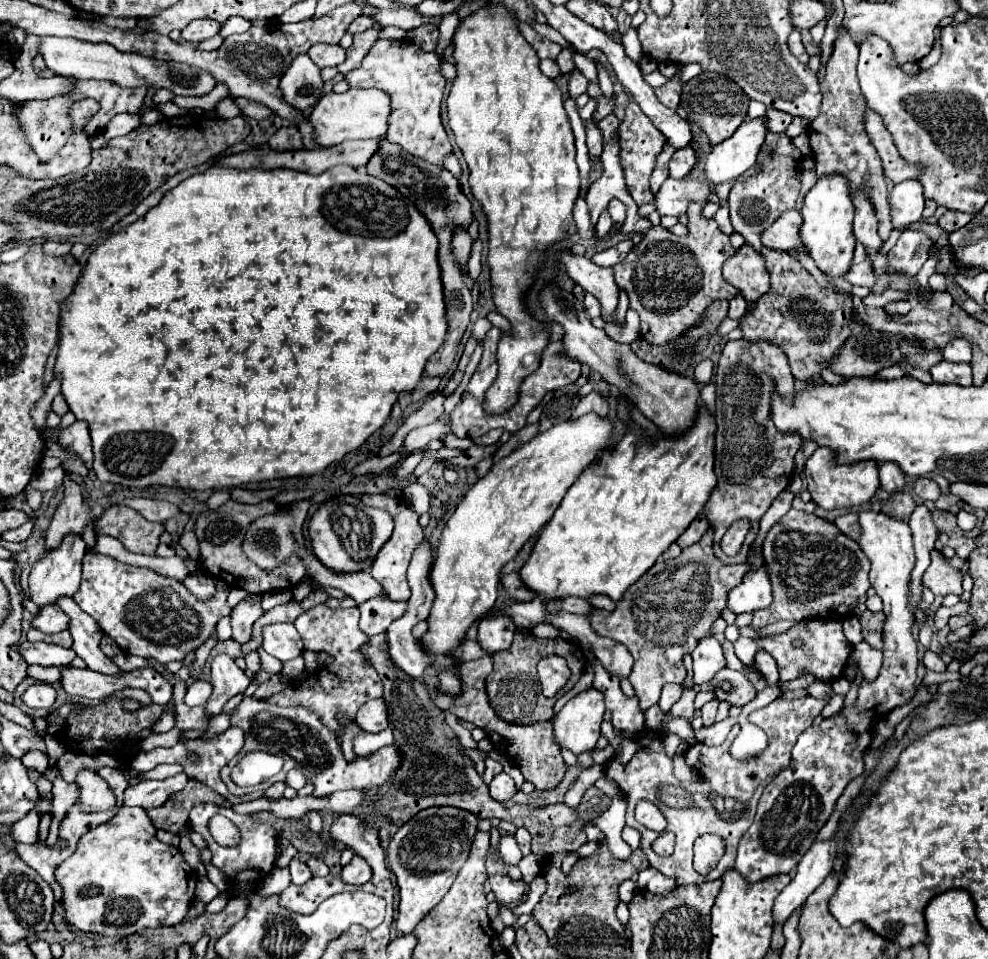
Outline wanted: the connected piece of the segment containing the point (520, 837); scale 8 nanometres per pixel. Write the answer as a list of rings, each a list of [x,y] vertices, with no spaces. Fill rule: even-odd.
[[[523,826],[517,828],[515,838],[517,838],[517,844],[519,844],[523,856],[529,856],[531,854],[531,834],[527,832],[527,828],[523,828]]]

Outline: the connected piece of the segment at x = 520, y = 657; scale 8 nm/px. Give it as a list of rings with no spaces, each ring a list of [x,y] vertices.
[[[519,628],[515,630],[515,638],[513,638],[513,644],[511,648],[507,650],[501,650],[493,656],[493,672],[487,676],[485,680],[485,690],[487,690],[487,696],[489,696],[489,704],[491,708],[495,710],[495,714],[505,720],[505,722],[511,722],[511,724],[535,724],[535,722],[541,722],[541,720],[551,720],[553,716],[553,704],[557,702],[559,696],[555,698],[545,698],[541,694],[541,684],[537,680],[537,662],[543,658],[543,656],[549,656],[549,654],[559,654],[567,660],[571,672],[573,672],[573,678],[571,682],[567,682],[567,686],[563,688],[563,692],[571,690],[573,684],[579,680],[585,664],[587,664],[587,658],[583,654],[583,650],[571,642],[565,642],[563,638],[555,638],[555,640],[545,640],[545,638],[537,638],[537,636],[525,636],[523,632],[519,632]]]

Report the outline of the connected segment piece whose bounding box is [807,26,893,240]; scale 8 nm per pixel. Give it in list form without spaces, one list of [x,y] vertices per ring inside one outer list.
[[[839,26],[837,30],[837,40],[833,44],[833,54],[827,62],[827,76],[825,82],[821,84],[823,92],[823,104],[819,116],[809,124],[809,140],[811,140],[811,150],[815,156],[815,172],[817,176],[823,174],[843,174],[849,184],[851,184],[851,194],[863,182],[871,182],[871,202],[875,202],[877,210],[877,220],[879,220],[879,236],[881,240],[887,240],[893,224],[891,224],[891,206],[887,200],[887,188],[885,188],[885,178],[883,178],[883,168],[879,162],[879,154],[873,148],[873,144],[867,138],[867,132],[863,130],[863,106],[865,98],[859,90],[857,84],[857,44],[853,42],[851,34],[847,32],[845,26]]]

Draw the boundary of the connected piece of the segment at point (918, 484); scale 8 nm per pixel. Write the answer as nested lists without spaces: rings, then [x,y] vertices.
[[[917,478],[915,480],[915,496],[919,500],[935,502],[941,496],[941,490],[939,490],[939,486],[937,486],[935,480],[931,480],[931,478]]]

